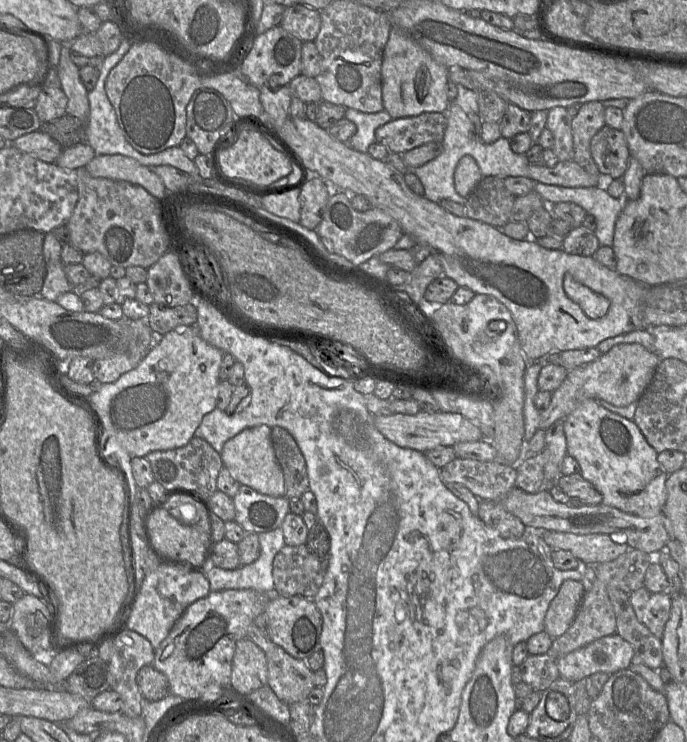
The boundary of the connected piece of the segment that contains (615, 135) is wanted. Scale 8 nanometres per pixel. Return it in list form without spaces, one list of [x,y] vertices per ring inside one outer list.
[[[605,125],[592,138],[590,151],[600,174],[613,179],[622,179],[625,174],[630,152],[622,130]]]

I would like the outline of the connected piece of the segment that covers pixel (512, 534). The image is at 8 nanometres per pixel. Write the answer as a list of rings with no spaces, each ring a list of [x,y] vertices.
[[[480,500],[478,517],[504,538],[520,538],[526,528],[500,501]]]

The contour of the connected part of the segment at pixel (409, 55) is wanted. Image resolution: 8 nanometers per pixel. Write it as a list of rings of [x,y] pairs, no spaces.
[[[392,26],[383,52],[381,65],[382,99],[384,110],[392,119],[418,116],[424,112],[444,113],[450,101],[446,92],[449,69],[435,61],[432,56],[399,28]]]

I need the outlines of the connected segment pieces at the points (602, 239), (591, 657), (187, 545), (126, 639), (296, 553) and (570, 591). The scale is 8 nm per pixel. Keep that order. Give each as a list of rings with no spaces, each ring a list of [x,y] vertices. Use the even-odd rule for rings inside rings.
[[[535,182],[533,190],[552,205],[571,202],[582,207],[596,219],[596,235],[600,246],[612,246],[615,224],[624,207],[624,198],[610,196],[602,187],[563,187]]]
[[[617,633],[604,636],[558,658],[559,679],[576,682],[597,672],[611,675],[629,668],[633,656],[631,644]]]
[[[164,508],[148,519],[151,543],[155,551],[173,561],[199,564],[205,549],[205,533],[184,525]]]
[[[128,628],[114,638],[113,654],[109,661],[110,689],[116,691],[123,700],[120,710],[130,718],[140,717],[142,714],[143,695],[137,685],[136,677],[139,670],[147,665],[152,665],[155,649],[148,639]]]
[[[306,544],[284,545],[274,558],[272,575],[276,594],[313,599],[323,583],[325,570]]]
[[[566,580],[550,603],[545,619],[544,631],[555,639],[563,635],[574,621],[584,595],[581,581]]]

